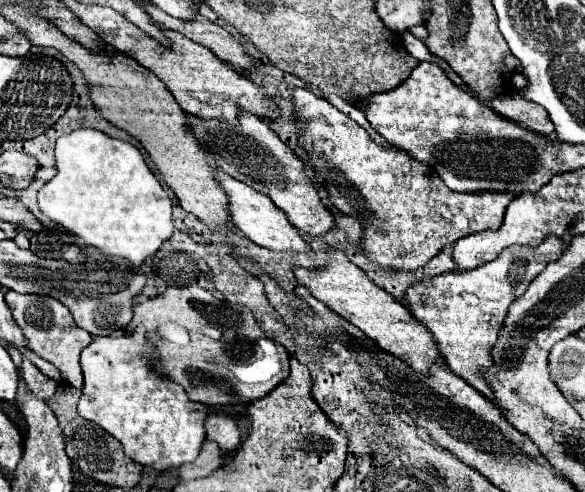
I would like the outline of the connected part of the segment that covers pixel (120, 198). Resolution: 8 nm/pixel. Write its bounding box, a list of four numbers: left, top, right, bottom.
[39,128,173,266]

